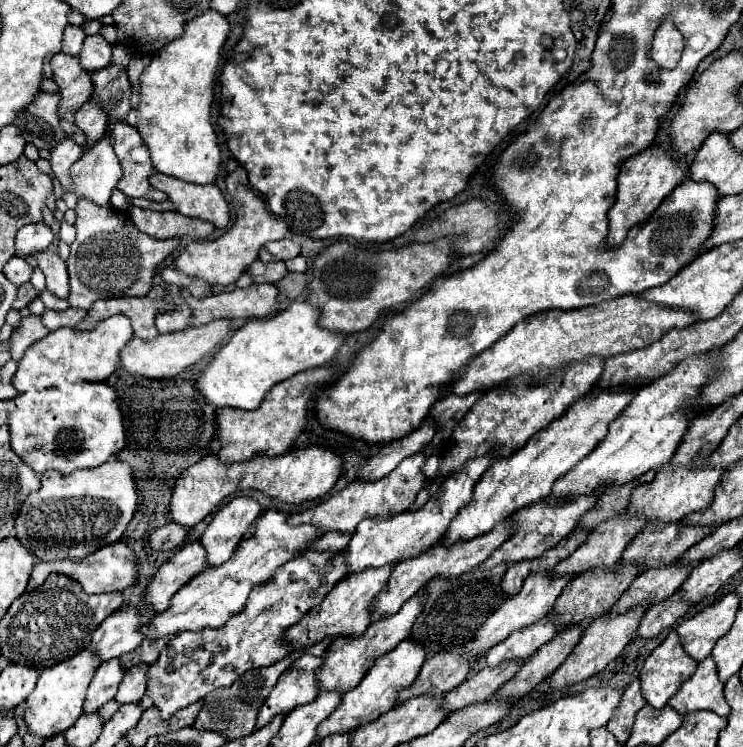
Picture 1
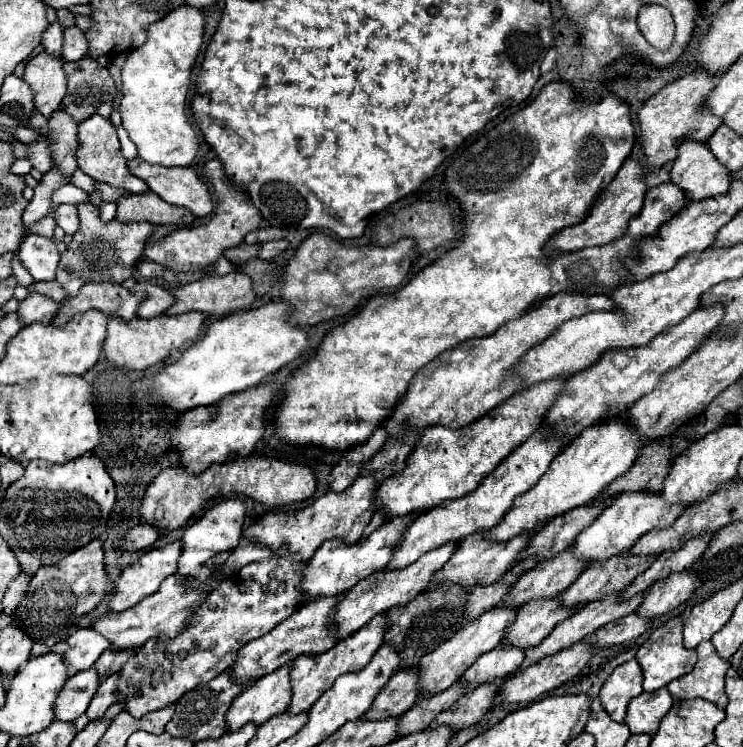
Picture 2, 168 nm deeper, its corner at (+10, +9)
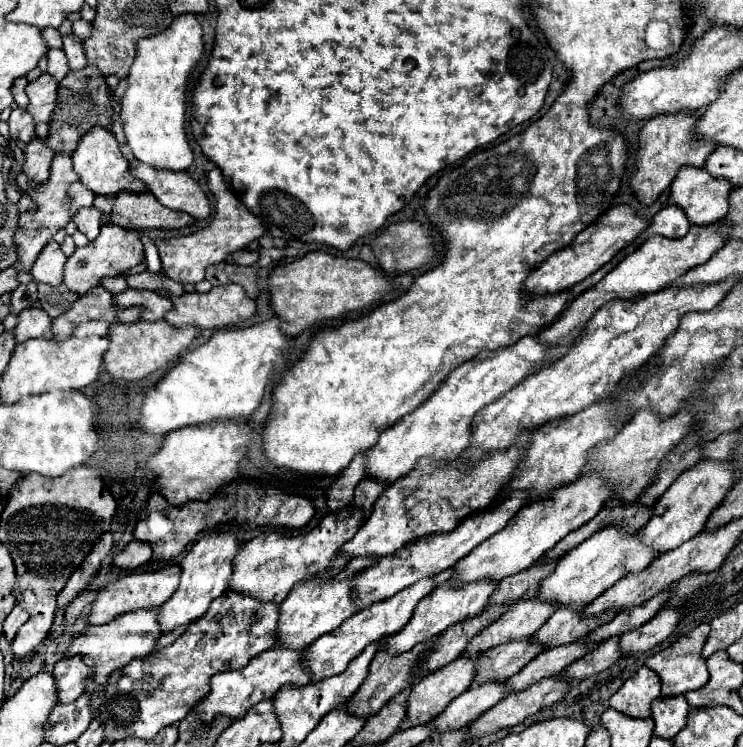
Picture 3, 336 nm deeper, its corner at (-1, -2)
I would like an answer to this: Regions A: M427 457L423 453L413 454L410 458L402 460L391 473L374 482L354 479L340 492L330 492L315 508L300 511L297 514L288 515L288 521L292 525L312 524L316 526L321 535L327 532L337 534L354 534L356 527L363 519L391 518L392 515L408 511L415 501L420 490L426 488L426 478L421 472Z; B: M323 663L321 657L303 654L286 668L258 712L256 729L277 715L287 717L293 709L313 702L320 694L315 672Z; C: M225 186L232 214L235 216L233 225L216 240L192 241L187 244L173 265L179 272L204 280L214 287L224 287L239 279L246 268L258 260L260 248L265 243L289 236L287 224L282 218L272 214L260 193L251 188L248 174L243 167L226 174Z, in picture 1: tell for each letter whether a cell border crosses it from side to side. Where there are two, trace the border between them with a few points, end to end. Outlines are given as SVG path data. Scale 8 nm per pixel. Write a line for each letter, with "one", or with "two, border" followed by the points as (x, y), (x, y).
A: one
B: one
C: one

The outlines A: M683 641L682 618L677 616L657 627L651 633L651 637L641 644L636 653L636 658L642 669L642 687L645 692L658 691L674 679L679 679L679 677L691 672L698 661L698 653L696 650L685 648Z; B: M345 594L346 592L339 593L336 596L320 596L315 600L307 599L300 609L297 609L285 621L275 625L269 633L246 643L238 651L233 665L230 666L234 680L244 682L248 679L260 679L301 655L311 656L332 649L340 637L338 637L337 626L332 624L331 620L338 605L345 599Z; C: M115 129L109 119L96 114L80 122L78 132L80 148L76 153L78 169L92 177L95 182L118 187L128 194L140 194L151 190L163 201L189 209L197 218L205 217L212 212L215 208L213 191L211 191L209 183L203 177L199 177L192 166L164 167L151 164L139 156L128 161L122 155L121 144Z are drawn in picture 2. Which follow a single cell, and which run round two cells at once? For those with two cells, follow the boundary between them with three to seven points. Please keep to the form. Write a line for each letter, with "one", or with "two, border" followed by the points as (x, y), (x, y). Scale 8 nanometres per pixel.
A: one
B: one
C: two, border (127, 160), (126, 167), (133, 174), (142, 178), (149, 189)

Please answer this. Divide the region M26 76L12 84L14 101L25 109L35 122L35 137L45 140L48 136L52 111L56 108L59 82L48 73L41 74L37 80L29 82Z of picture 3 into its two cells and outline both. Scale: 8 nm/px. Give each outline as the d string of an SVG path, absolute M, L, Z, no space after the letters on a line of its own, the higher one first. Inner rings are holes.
M48 73L29 82L25 91L28 96L26 111L35 122L35 137L45 140L48 136L52 111L56 108L59 82Z
M26 76L18 78L13 82L11 87L14 101L17 103L17 105L20 108L23 108L23 109L26 109L26 106L28 106L28 101L29 101L25 91L25 88L27 84L29 84L29 81L26 79L27 79Z

